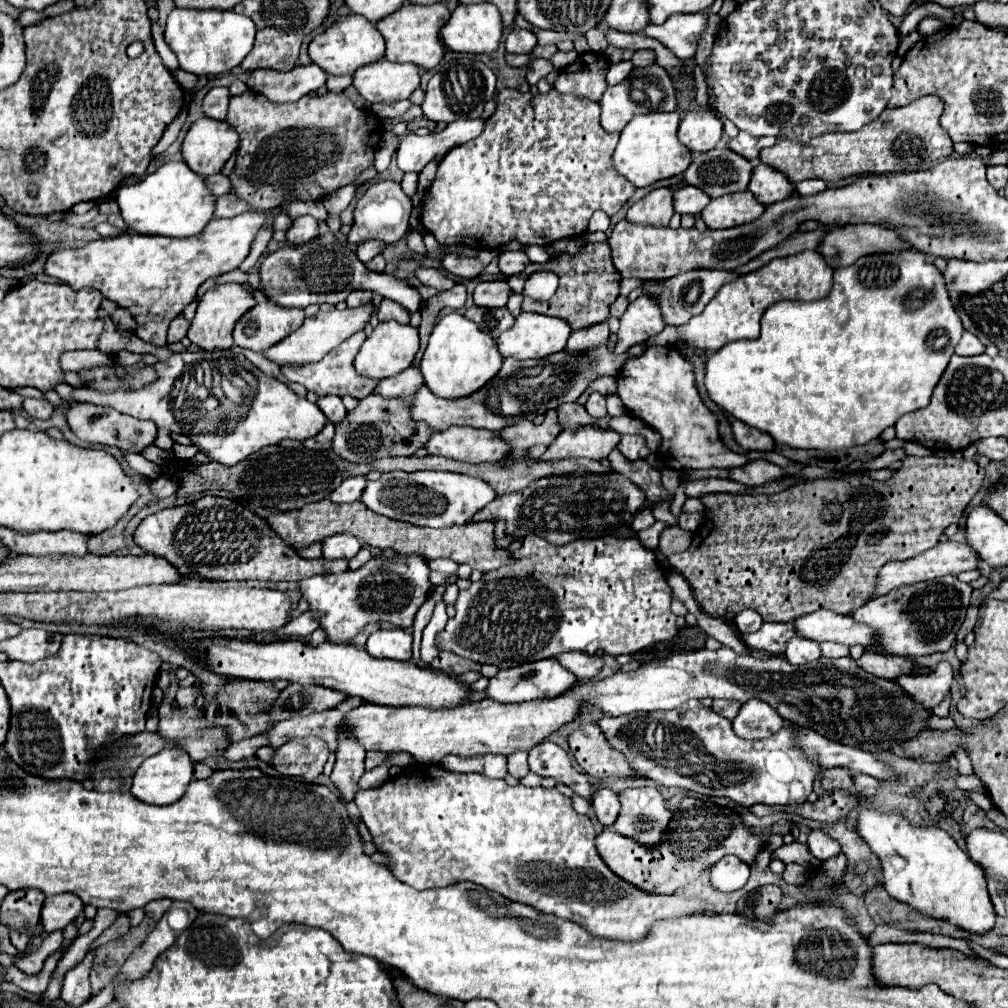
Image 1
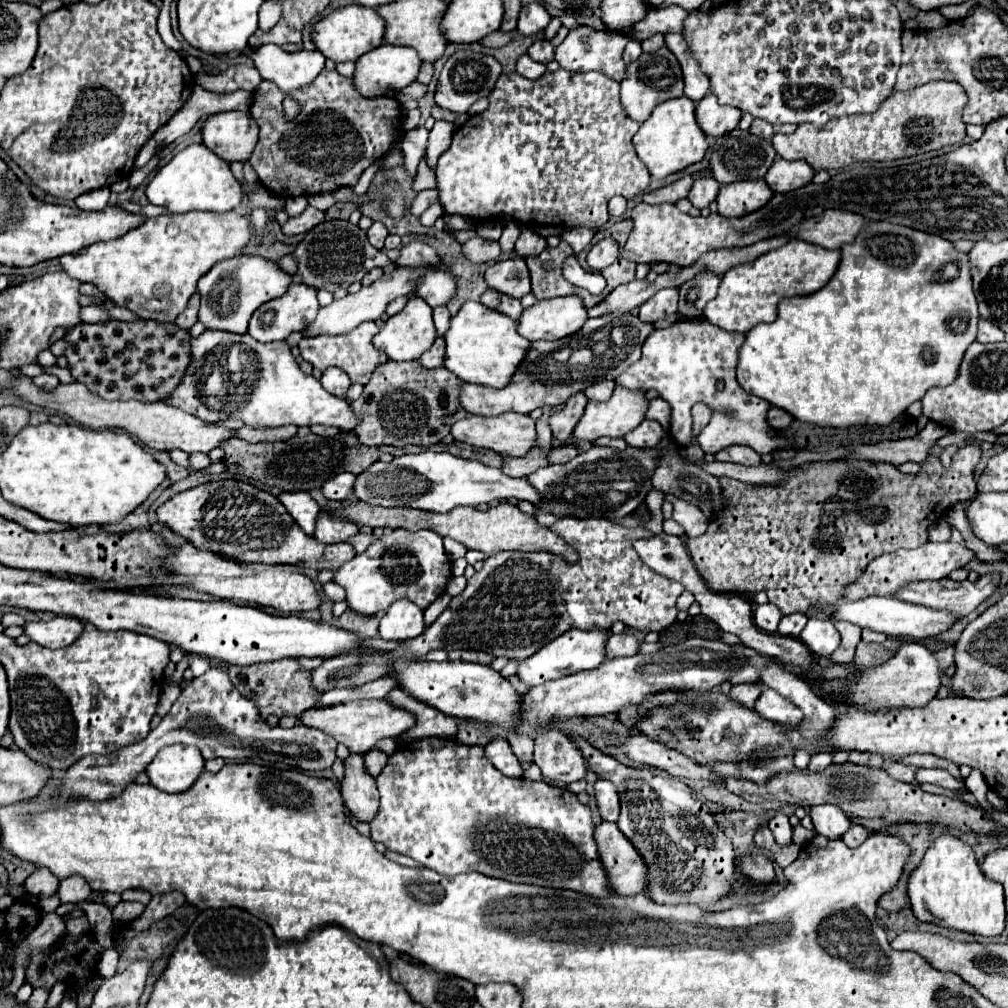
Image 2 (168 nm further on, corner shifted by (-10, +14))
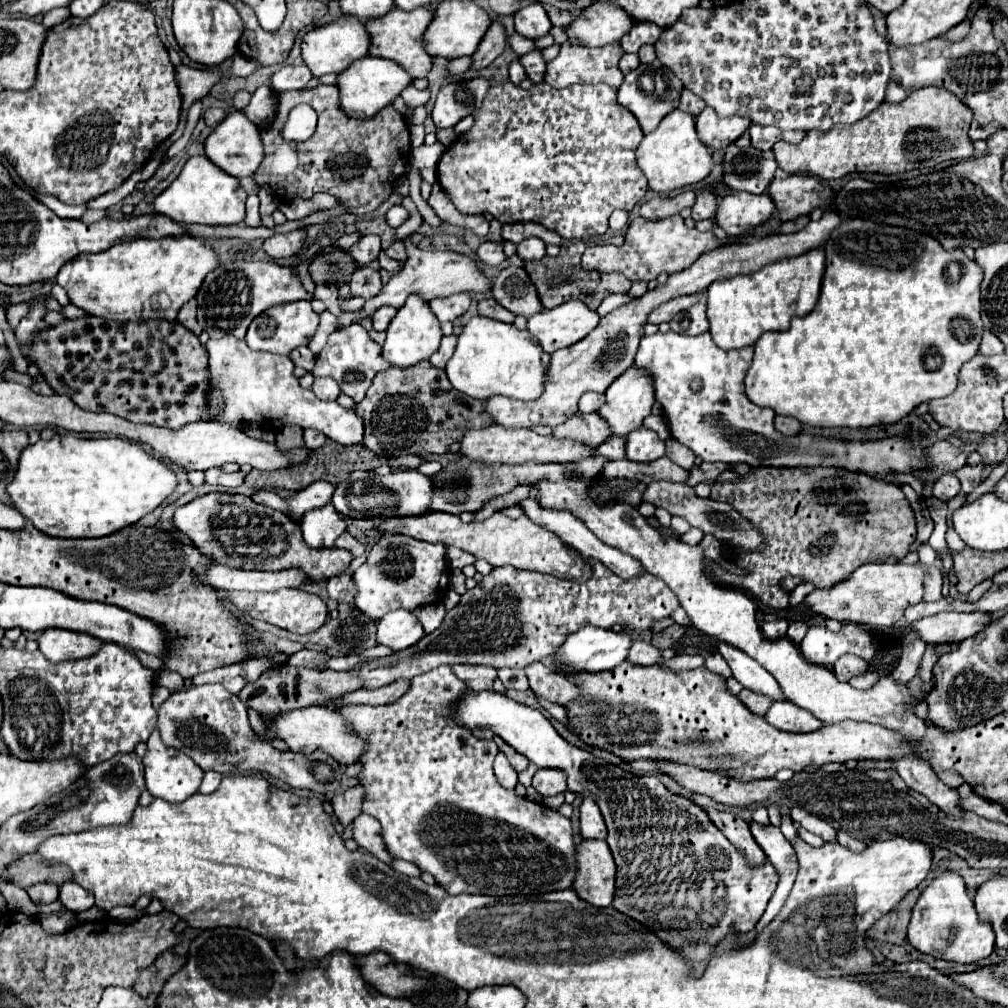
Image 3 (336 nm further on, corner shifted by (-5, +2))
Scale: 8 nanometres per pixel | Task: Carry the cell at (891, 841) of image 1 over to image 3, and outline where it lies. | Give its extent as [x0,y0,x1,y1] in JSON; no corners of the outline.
[908,870,994,964]

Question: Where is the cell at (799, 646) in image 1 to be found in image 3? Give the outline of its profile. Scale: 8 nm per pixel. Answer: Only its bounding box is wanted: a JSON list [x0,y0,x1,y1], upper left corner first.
[800,624,876,666]

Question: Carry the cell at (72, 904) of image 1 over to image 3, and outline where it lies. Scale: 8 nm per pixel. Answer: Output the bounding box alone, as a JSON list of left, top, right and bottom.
[60,882,94,912]

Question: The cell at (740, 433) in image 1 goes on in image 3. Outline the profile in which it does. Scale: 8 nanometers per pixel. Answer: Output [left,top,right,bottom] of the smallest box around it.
[774,416,800,436]

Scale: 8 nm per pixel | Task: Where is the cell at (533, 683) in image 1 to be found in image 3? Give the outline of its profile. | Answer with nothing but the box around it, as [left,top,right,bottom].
[548,626,632,674]

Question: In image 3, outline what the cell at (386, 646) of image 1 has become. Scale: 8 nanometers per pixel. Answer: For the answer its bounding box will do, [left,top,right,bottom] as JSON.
[378,610,424,650]

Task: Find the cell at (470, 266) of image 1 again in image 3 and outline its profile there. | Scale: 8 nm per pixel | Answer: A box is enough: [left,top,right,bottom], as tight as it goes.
[476,242,506,266]

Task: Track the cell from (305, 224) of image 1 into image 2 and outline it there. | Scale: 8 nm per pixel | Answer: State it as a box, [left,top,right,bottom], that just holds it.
[281,206,325,236]

